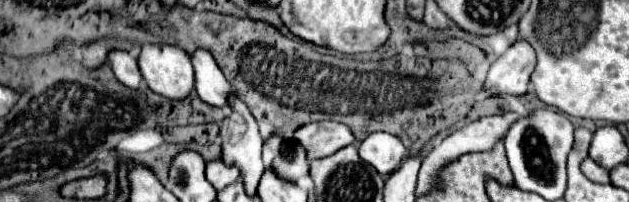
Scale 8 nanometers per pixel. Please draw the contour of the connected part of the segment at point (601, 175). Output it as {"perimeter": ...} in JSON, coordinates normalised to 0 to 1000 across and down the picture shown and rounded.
{"perimeter":[[[933,787],[927,797],[927,856],[933,866],[933,886],[946,896],[946,906],[968,906],[968,847],[952,827],[946,797]]]}

